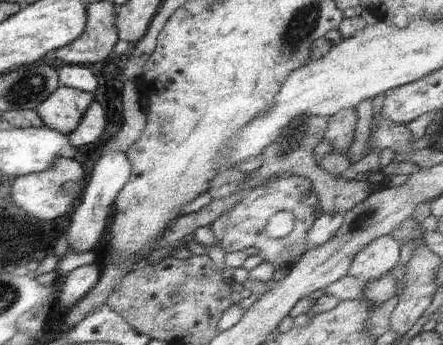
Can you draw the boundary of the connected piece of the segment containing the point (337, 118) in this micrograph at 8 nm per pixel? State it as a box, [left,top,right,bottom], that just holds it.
[323,107,358,153]

